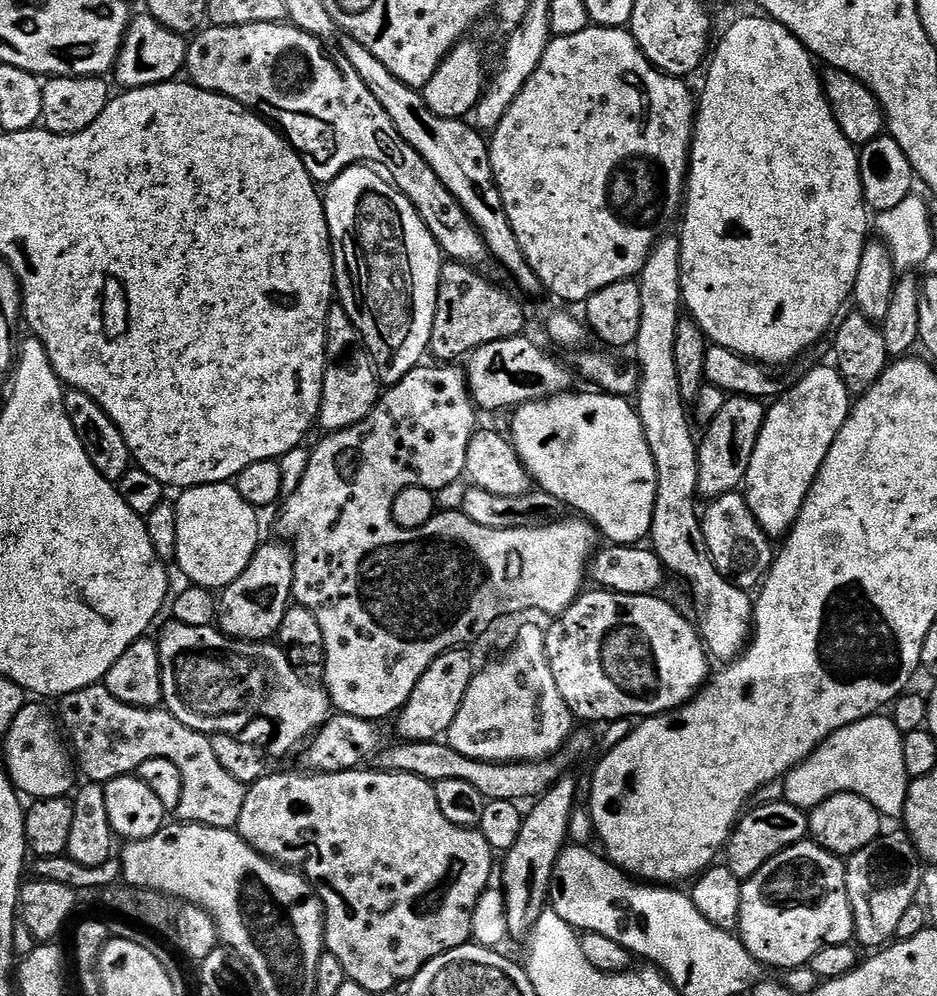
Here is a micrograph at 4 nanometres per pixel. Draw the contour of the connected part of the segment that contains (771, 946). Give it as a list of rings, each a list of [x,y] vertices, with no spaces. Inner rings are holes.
[[[801,842],[790,846],[786,850],[782,850],[778,854],[774,854],[774,858],[770,858],[770,862],[766,862],[766,866],[762,866],[762,870],[755,872],[750,879],[743,881],[740,885],[740,889],[742,890],[742,906],[740,907],[740,919],[738,921],[738,935],[742,943],[746,946],[746,950],[762,966],[768,967],[769,964],[772,968],[787,970],[811,965],[814,954],[818,954],[818,950],[822,950],[826,946],[838,946],[839,944],[849,943],[853,939],[856,927],[854,926],[854,918],[852,917],[850,898],[846,890],[847,873],[848,870],[845,861],[841,857],[828,852],[821,844],[815,842]]]

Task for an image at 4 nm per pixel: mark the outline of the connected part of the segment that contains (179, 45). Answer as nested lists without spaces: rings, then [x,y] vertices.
[[[147,14],[137,15],[128,25],[128,34],[124,37],[124,45],[116,59],[114,77],[121,85],[121,89],[145,88],[155,84],[167,84],[175,81],[176,76],[185,71],[188,63],[189,41],[171,32],[162,22]]]

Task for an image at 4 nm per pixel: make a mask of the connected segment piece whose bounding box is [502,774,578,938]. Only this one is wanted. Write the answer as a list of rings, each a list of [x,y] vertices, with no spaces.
[[[571,774],[556,781],[547,792],[535,801],[532,809],[527,809],[522,822],[522,834],[509,852],[503,853],[505,910],[508,912],[509,937],[527,937],[534,922],[546,911],[549,903],[548,887],[552,881],[552,871],[560,849],[565,847],[568,837],[568,819],[577,807],[576,780]]]

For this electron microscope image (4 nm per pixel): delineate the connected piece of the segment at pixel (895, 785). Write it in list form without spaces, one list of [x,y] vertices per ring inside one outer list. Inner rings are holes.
[[[888,714],[867,716],[850,726],[842,726],[842,730],[826,737],[801,764],[791,768],[782,777],[783,803],[800,808],[803,812],[811,813],[813,808],[822,806],[822,802],[826,802],[838,794],[854,794],[858,798],[866,798],[866,802],[870,802],[870,806],[874,806],[874,810],[878,810],[881,817],[903,817],[910,783],[906,761],[902,754],[903,741],[904,733],[898,730],[898,726],[894,726],[891,715]]]

